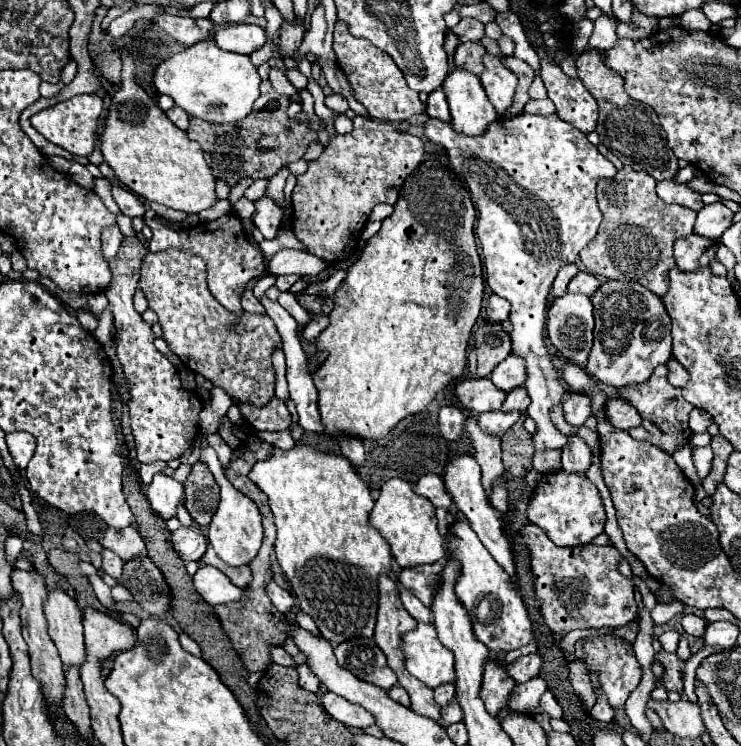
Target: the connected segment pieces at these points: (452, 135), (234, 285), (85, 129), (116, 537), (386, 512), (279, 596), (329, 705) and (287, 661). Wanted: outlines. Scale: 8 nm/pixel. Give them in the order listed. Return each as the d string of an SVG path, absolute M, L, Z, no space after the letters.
M521 114L515 118L499 118L489 126L489 130L483 136L465 136L455 132L451 124L429 118L425 124L425 136L447 150L447 158L453 170L467 180L467 188L477 208L475 234L481 242L487 284L497 296L505 298L511 304L511 312L509 312L511 346L513 346L511 352L525 360L525 370L527 370L525 388L531 396L531 404L527 412L537 424L537 434L533 436L535 450L549 450L549 448L561 450L567 442L567 436L563 436L553 426L549 418L549 406L561 402L565 388L557 368L551 364L551 356L543 340L547 296L551 292L551 284L559 268L577 262L579 252L591 242L591 238L595 238L601 222L601 210L597 206L595 186L599 178L613 178L617 168L605 156L599 154L599 150L587 140L587 136L581 130L575 130L575 126L563 122L557 114L553 116Z
M225 214L219 220L201 222L193 228L187 228L187 230L173 230L173 228L165 226L163 222L159 222L157 218L145 220L145 224L153 232L153 238L149 240L149 250L151 252L161 252L161 250L167 250L167 248L173 246L173 248L187 250L187 252L193 252L193 254L201 256L207 262L209 292L227 310L237 312L237 314L241 312L239 298L241 298L249 280L253 280L255 276L265 274L265 258L263 258L259 246L245 238L247 234L245 234L245 230L243 230L243 226L241 226L241 222L235 214Z
M79 94L79 96L71 98L69 102L55 104L49 110L43 110L43 112L31 116L31 124L51 144L61 146L75 156L89 156L95 148L97 120L99 120L101 110L103 110L103 100L97 94Z
M133 526L125 528L125 530L107 528L101 544L105 548L109 548L111 552L115 552L125 562L127 562L127 558L135 558L135 554L145 554L145 542Z
M393 478L383 484L381 496L375 502L375 508L371 512L371 524L381 532L381 536L389 542L391 554L399 568L415 568L421 564L433 564L447 556L445 540L437 530L437 518L435 508L427 498L415 496L413 484Z
M273 580L267 584L267 596L271 598L273 606L281 612L281 614L287 614L291 608L293 608L293 596L289 592L285 592L283 588L279 588Z
M333 692L323 694L323 708L335 720L339 720L345 726L355 728L355 730L363 730L363 728L375 724L375 718L365 708L361 708L359 704L351 704L351 702L347 702L345 698L341 698Z
M273 646L273 648L269 648L269 654L271 654L271 658L273 658L275 664L283 664L283 666L287 666L287 668L297 668L297 664L293 662L293 658L291 658L283 648Z

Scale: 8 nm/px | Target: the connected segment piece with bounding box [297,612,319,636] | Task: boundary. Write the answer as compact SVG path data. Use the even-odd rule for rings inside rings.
M299 612L297 614L297 624L303 628L303 630L307 630L309 634L313 634L313 636L319 636L319 630L317 630L317 626L315 626L315 622L305 614L305 612Z

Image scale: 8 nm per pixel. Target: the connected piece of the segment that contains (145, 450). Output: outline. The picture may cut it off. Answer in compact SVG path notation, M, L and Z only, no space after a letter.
M137 236L125 238L117 256L109 260L113 280L105 290L105 296L115 316L113 338L117 342L117 358L129 386L127 406L139 464L149 464L157 460L169 462L195 446L195 436L199 434L199 412L203 410L203 402L199 400L199 396L183 388L177 368L153 346L155 336L151 332L151 324L147 324L133 308L133 292L139 282L139 266L145 254L147 250Z

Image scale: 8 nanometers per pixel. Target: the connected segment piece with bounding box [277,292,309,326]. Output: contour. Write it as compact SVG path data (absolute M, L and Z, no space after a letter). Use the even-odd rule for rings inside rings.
M281 292L279 300L277 300L301 326L305 326L309 322L309 316L307 316L307 310L297 302L297 298L291 294L291 292Z

